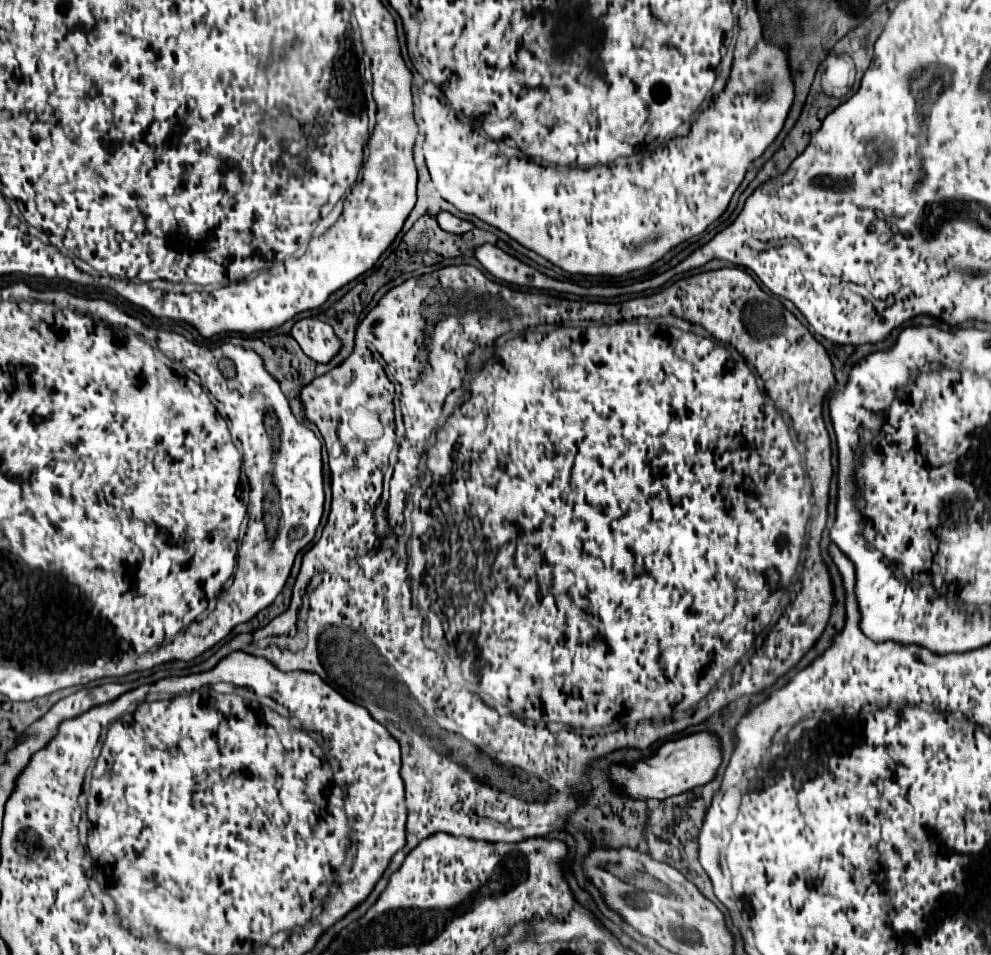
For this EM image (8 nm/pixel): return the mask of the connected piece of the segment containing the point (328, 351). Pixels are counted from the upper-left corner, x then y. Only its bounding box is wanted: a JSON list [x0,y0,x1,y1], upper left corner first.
[291,318,341,364]

